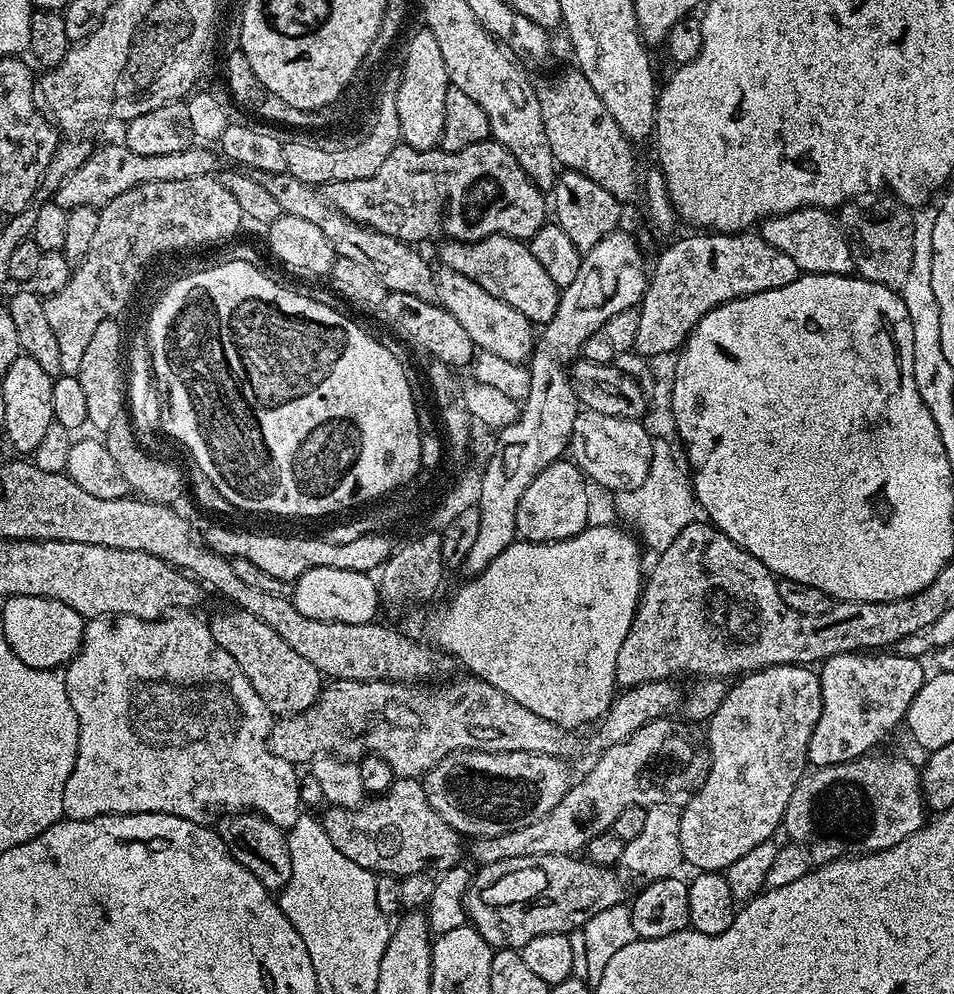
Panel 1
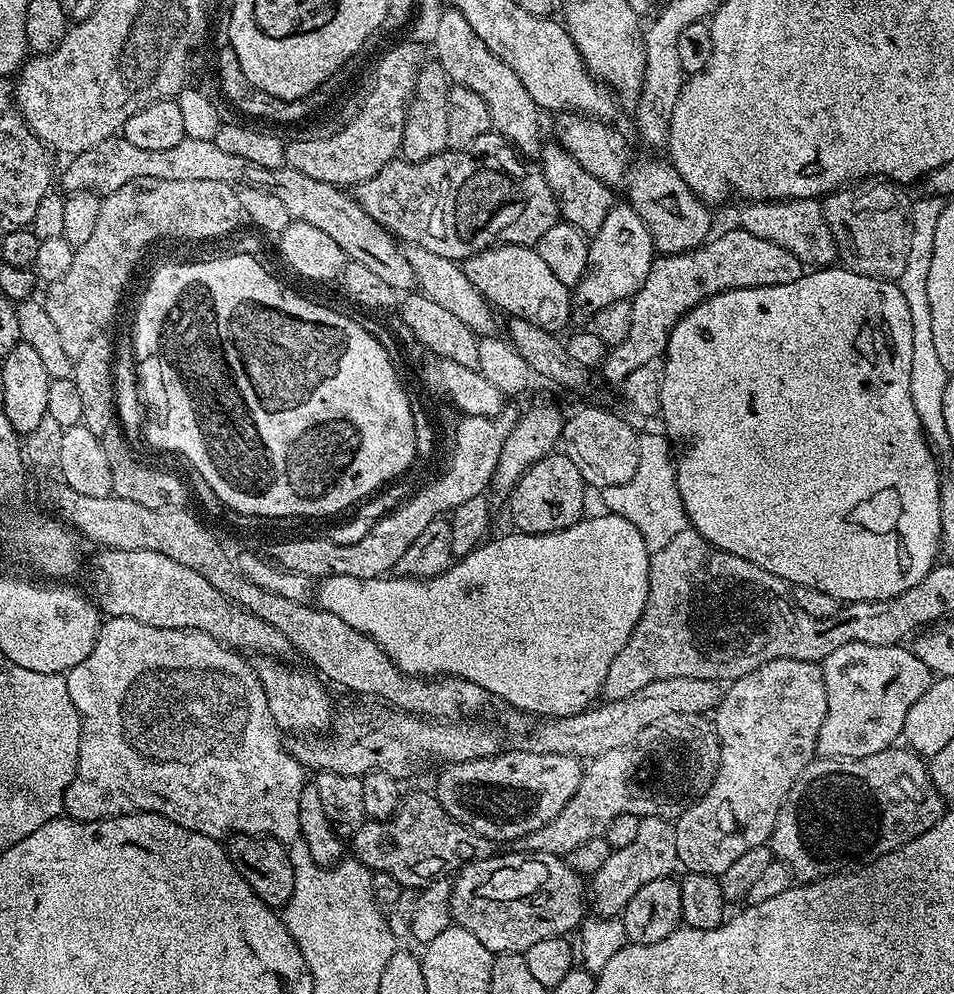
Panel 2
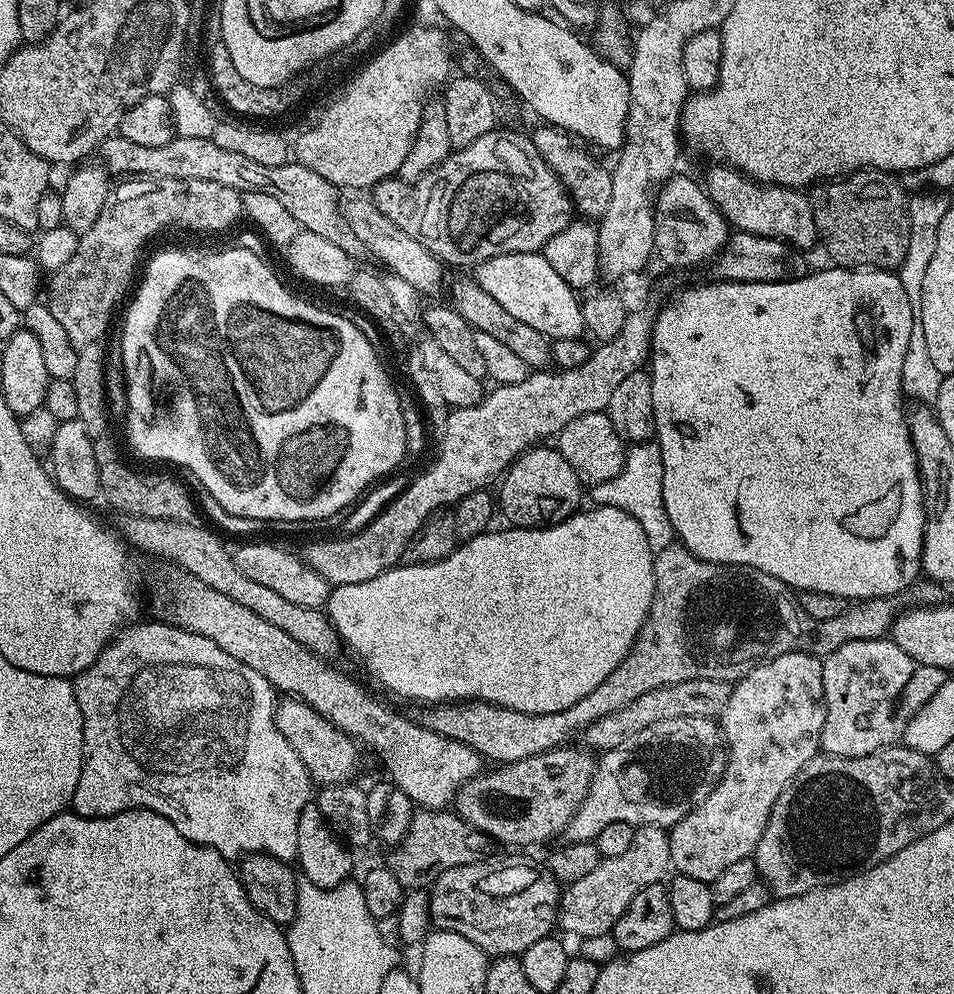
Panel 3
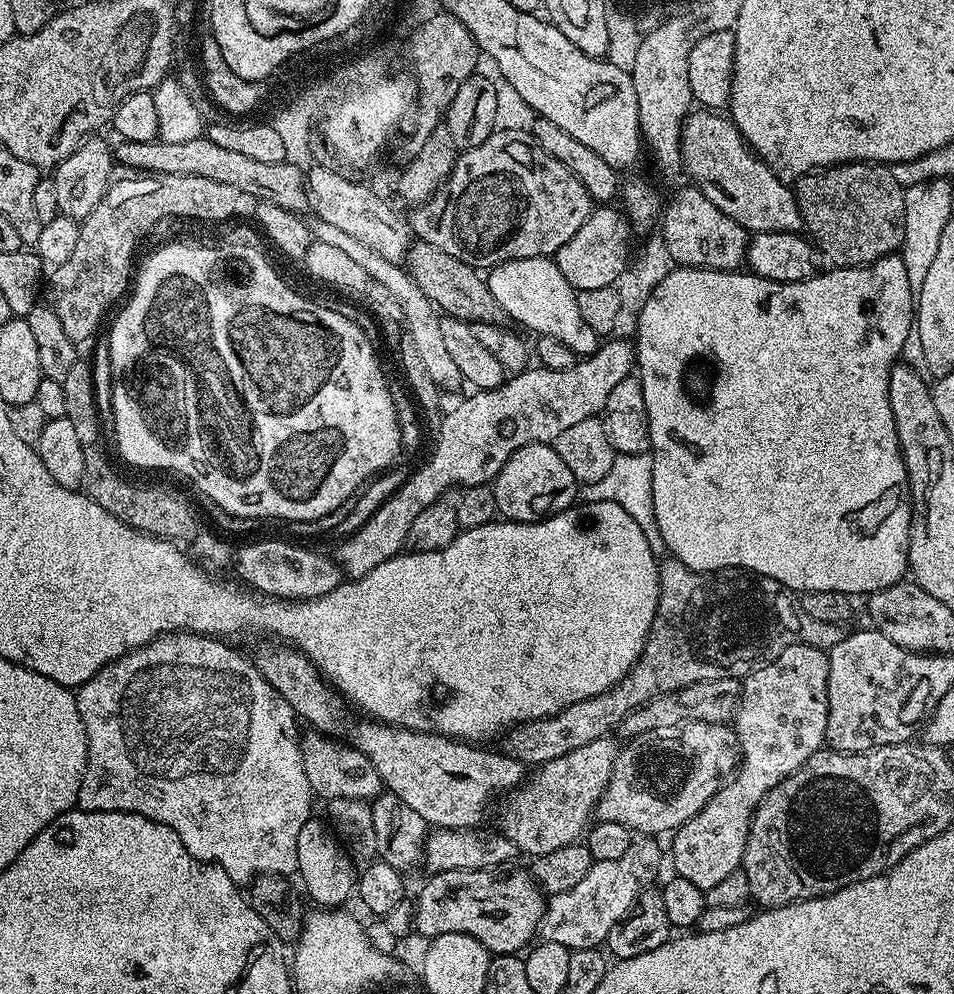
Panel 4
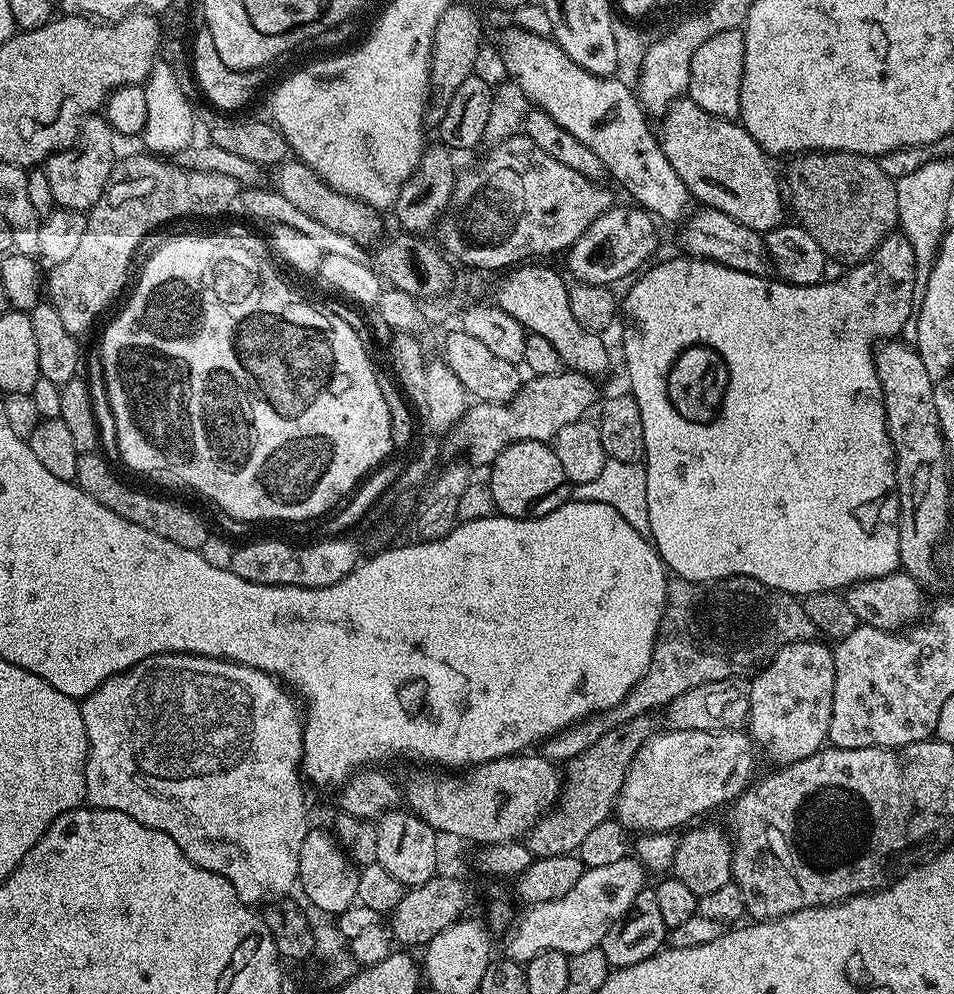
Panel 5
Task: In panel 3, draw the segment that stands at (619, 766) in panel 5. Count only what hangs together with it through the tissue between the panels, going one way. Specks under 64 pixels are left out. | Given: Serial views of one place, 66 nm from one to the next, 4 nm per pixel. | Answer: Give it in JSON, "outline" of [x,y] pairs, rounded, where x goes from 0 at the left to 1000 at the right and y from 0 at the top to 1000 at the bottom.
{"outline":[[[595,752],[553,761],[538,769],[526,769],[517,772],[517,777],[504,776],[479,795],[476,806],[478,820],[508,837],[517,846],[525,845],[541,853],[570,849],[586,837],[588,840],[614,803],[626,771],[619,756],[611,752]]]}

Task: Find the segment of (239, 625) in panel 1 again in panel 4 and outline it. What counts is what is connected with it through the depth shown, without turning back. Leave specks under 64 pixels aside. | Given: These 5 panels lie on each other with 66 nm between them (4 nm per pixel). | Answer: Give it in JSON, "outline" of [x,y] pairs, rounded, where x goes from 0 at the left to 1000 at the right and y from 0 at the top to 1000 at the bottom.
{"outline":[[[323,734],[320,740],[318,737],[314,744],[314,758],[319,761],[321,783],[325,787],[328,798],[332,802],[340,801],[341,806],[383,805],[389,807],[393,805],[400,796],[400,790],[396,775],[392,775],[392,767],[388,767],[384,759],[379,759],[368,748],[356,747],[339,736]]]}

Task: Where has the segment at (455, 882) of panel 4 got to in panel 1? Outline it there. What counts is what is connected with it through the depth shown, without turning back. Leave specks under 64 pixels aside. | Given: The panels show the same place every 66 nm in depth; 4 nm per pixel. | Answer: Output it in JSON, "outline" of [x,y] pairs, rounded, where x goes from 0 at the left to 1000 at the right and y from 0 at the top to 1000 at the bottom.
{"outline":[[[564,859],[502,870],[486,900],[490,925],[517,955],[544,956],[564,940],[603,939],[603,934],[611,935],[623,920],[655,908],[654,885],[645,872],[622,869],[615,863],[604,864],[608,863]]]}

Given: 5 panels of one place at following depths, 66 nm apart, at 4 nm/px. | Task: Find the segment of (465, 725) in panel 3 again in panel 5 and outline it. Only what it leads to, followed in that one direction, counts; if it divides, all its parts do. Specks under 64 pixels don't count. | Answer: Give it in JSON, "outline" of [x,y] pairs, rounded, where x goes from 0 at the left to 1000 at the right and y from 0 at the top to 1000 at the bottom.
{"outline":[[[763,579],[759,584],[748,584],[741,588],[705,582],[700,590],[700,605],[686,646],[686,658],[681,662],[681,670],[675,681],[665,689],[660,698],[656,698],[656,702],[652,702],[652,706],[648,706],[646,712],[637,712],[633,716],[626,716],[623,720],[615,720],[608,727],[601,728],[599,732],[584,736],[582,740],[575,740],[569,745],[568,760],[580,767],[588,767],[587,765],[599,767],[604,761],[618,755],[618,751],[623,751],[623,746],[627,746],[631,738],[651,732],[665,722],[680,719],[684,715],[682,712],[695,713],[706,702],[711,702],[711,698],[719,698],[719,694],[727,690],[736,690],[740,686],[783,681],[808,664],[820,650],[850,644],[855,639],[853,626],[845,622],[843,609],[835,601],[826,596],[804,592],[799,586],[785,579]]]}

